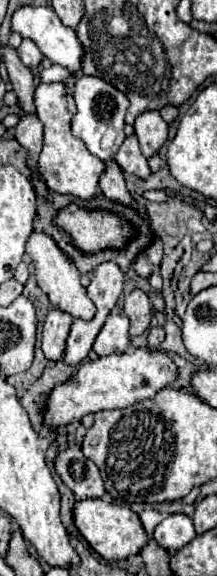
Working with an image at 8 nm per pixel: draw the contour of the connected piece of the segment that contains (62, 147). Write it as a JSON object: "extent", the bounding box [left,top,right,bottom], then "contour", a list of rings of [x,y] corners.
{"extent":[35,82,105,200],"contour":[[[41,82],[35,90],[35,108],[37,108],[37,118],[43,122],[43,132],[45,132],[45,140],[43,140],[43,152],[39,156],[39,172],[45,176],[47,186],[55,192],[61,194],[73,194],[81,200],[89,200],[93,196],[97,196],[97,182],[99,182],[99,174],[103,172],[105,164],[93,156],[85,144],[81,140],[77,140],[71,134],[71,118],[75,114],[75,102],[73,96],[67,92],[63,82],[55,82],[55,84],[47,84]]]}

